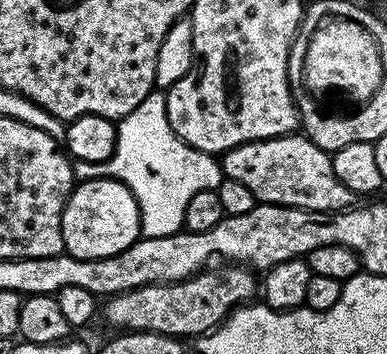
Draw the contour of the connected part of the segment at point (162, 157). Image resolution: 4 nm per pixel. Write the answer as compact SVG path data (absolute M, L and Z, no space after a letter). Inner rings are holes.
M157 90L119 121L111 158L107 158L104 165L88 164L79 172L81 180L97 180L103 175L123 182L131 190L141 215L141 236L170 236L182 231L187 202L191 202L199 190L216 190L223 179L221 165L210 153L195 150L171 130L165 97Z

